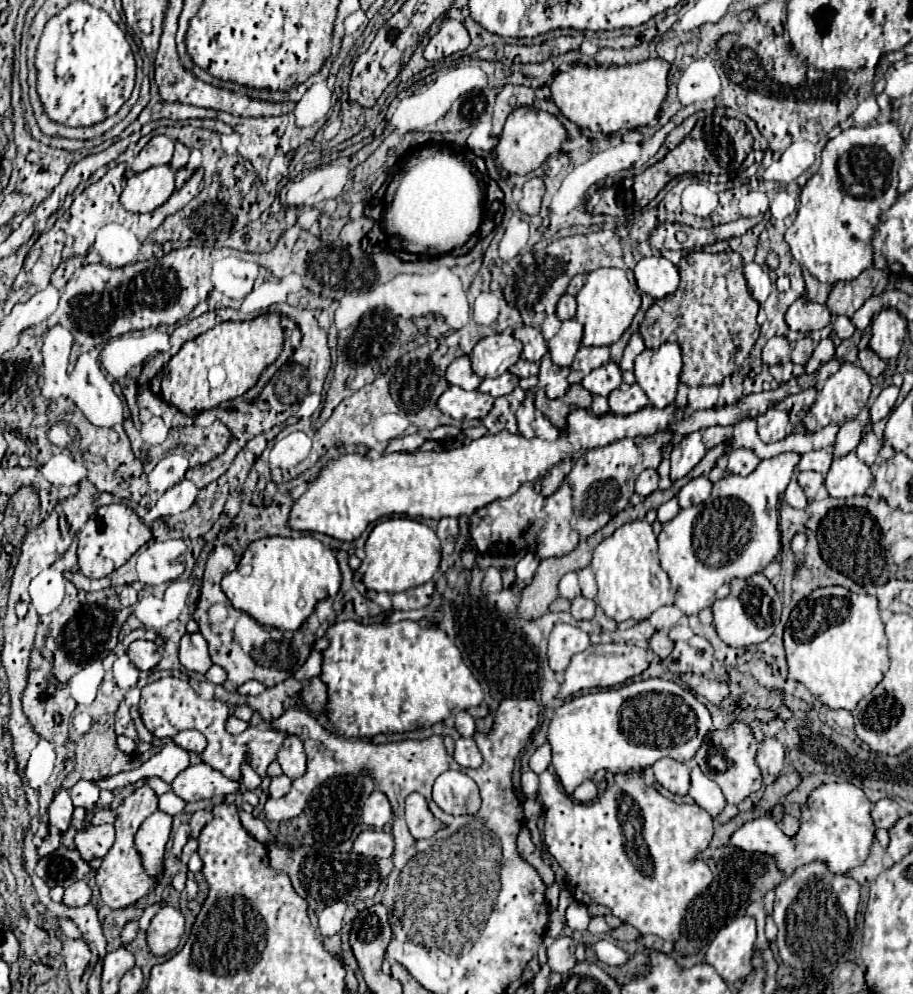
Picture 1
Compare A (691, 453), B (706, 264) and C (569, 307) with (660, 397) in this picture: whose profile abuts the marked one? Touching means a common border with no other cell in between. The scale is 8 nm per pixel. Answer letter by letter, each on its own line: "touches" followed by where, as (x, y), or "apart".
A: apart
B: touches (681, 350)
C: apart

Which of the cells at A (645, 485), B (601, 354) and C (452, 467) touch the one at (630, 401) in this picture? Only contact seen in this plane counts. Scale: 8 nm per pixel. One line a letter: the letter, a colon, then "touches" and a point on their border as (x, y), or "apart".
A: apart
B: apart
C: touches (631, 413)

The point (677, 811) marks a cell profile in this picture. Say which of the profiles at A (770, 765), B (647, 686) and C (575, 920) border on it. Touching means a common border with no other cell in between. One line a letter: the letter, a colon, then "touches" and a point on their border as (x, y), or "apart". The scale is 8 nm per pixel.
A: apart
B: touches (560, 783)
C: touches (580, 902)

